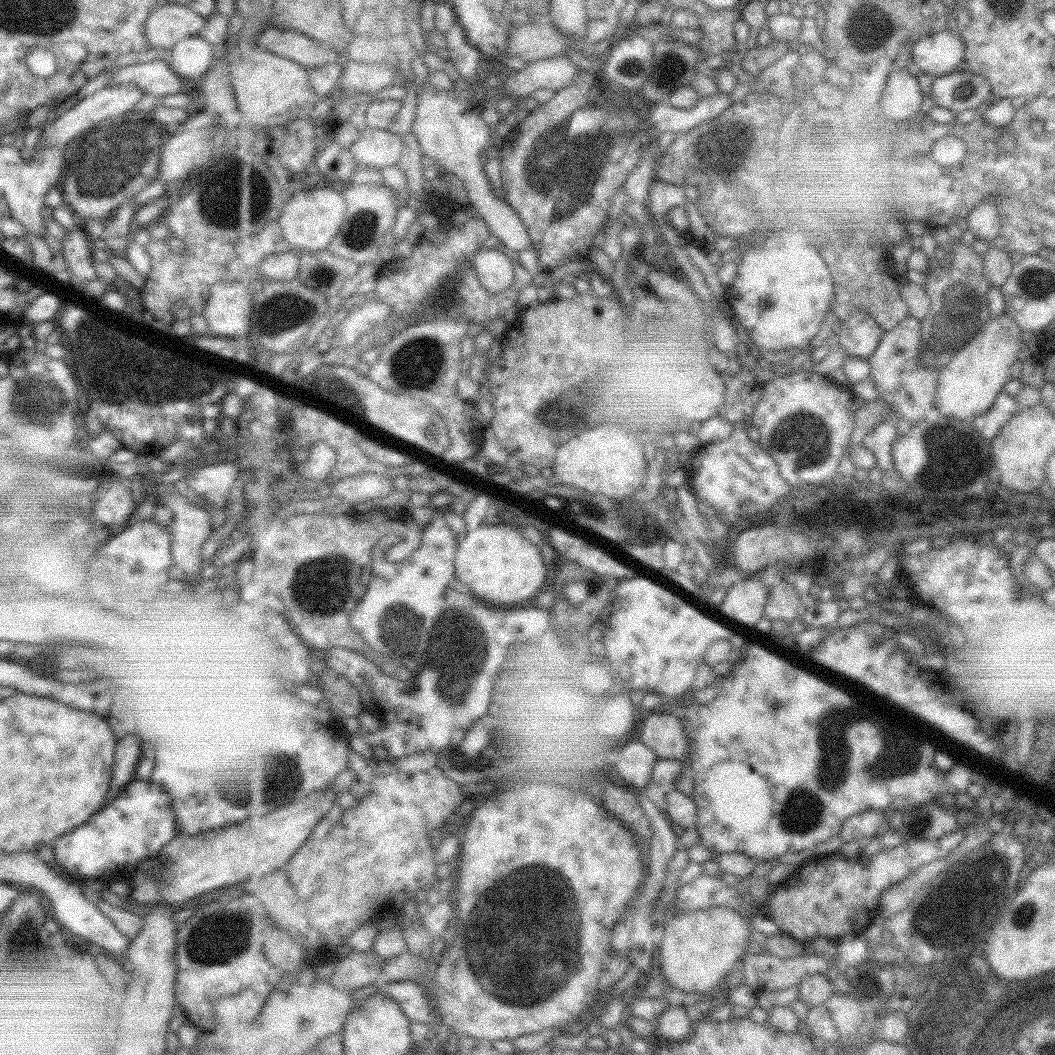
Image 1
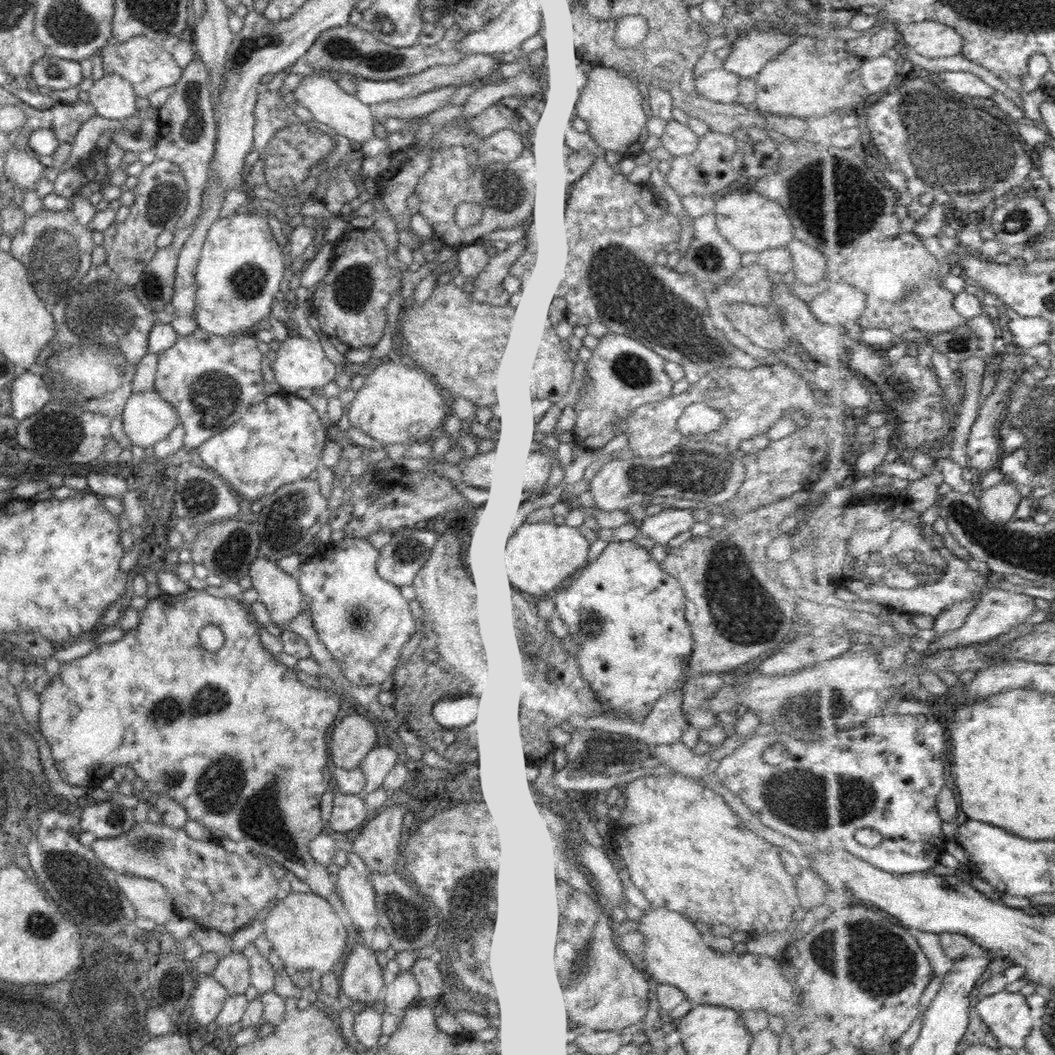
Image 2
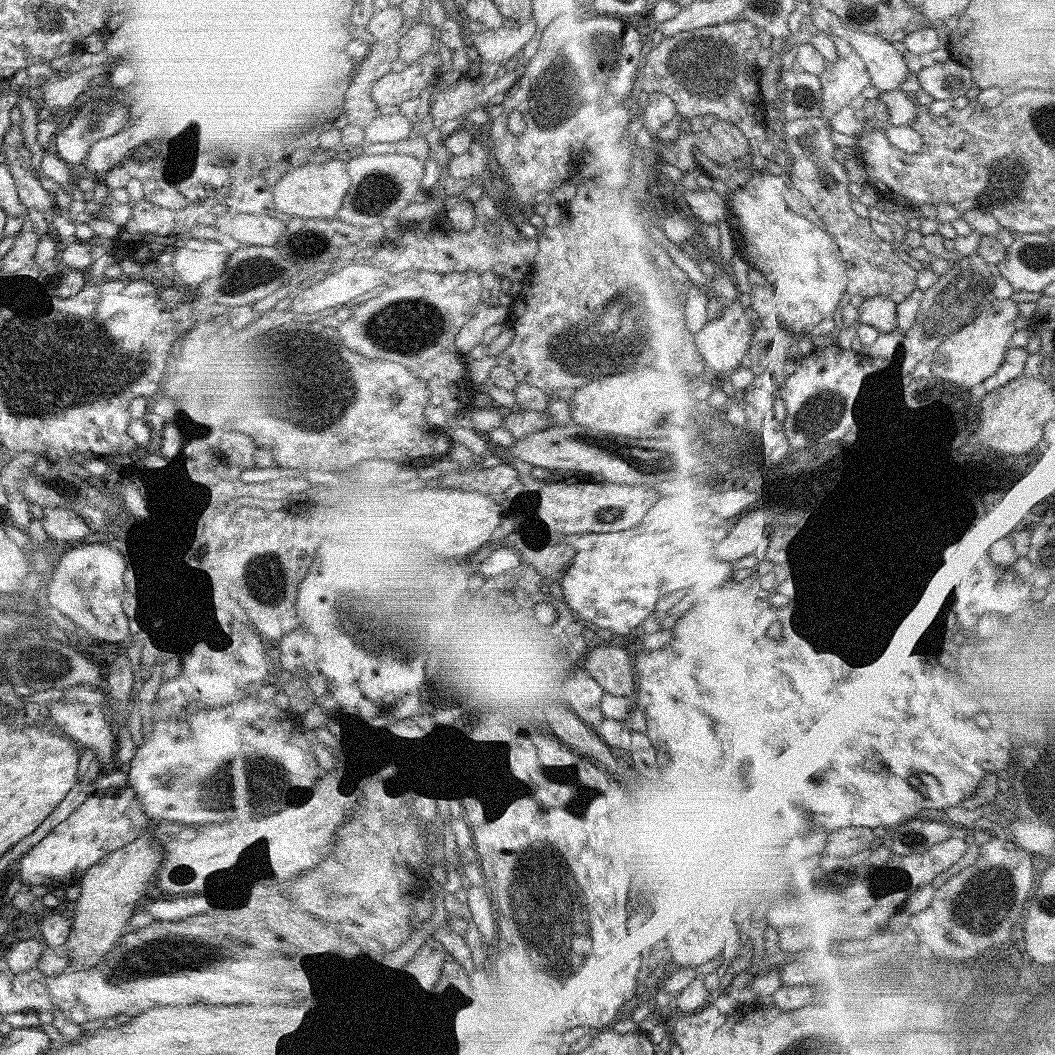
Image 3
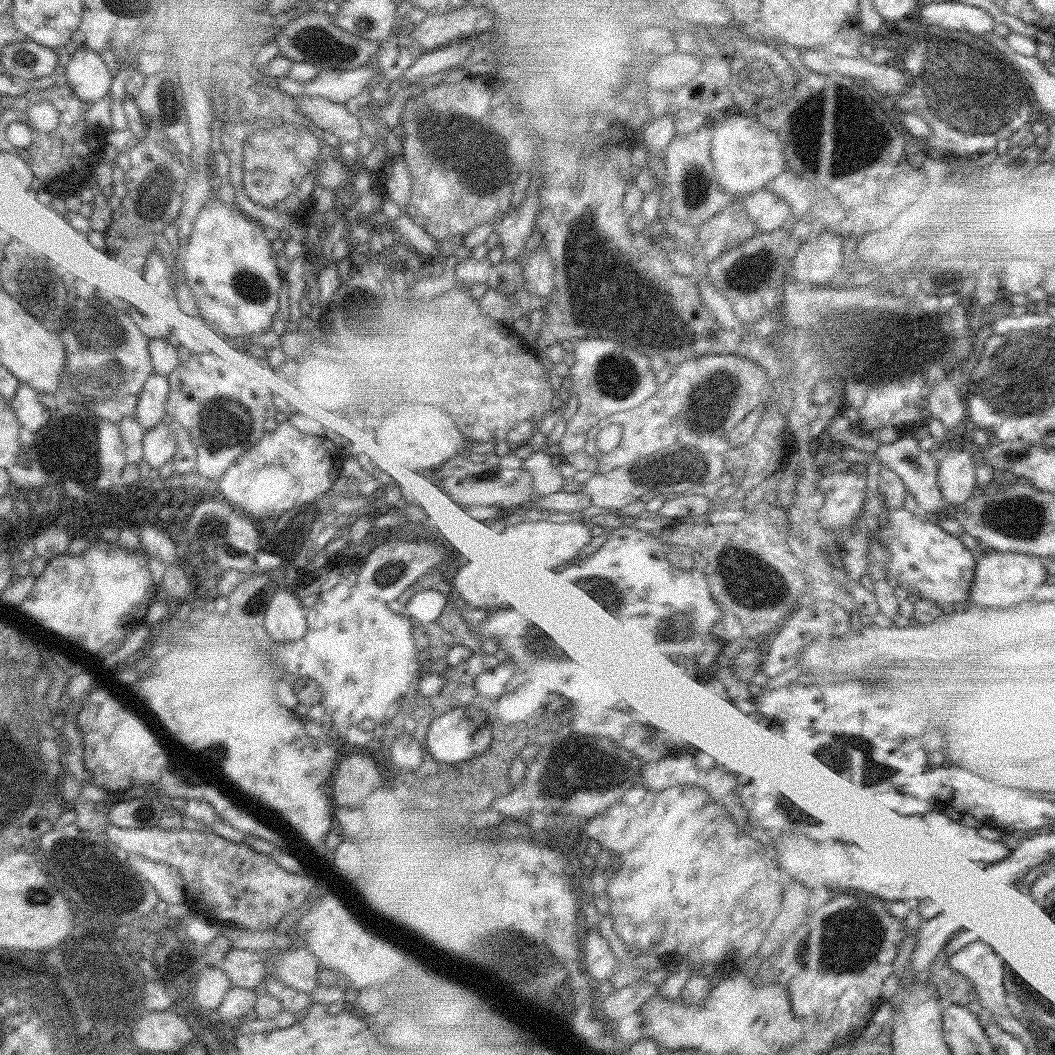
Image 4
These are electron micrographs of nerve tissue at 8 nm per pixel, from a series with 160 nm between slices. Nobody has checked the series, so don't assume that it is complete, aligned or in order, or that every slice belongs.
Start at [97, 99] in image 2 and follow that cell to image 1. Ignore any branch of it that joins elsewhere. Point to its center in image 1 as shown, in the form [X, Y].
[903, 95]

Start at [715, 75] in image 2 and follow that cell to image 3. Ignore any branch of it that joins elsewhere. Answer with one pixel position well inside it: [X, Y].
[419, 40]

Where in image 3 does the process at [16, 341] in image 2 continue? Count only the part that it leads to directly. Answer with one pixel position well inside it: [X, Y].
[972, 353]

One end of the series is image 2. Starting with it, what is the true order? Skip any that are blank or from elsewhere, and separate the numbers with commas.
2, 4, 1, 3

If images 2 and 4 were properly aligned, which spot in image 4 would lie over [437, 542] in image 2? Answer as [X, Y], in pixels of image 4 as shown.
[417, 562]

